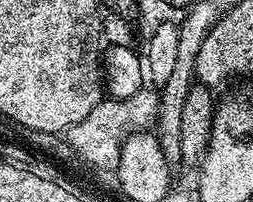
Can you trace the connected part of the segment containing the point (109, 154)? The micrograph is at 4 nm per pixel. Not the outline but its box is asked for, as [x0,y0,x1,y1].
[67,86,161,169]

